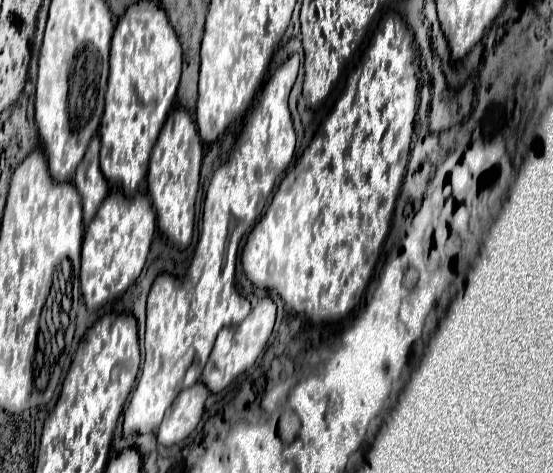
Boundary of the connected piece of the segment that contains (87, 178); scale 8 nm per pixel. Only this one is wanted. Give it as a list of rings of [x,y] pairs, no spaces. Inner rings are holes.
[[[95,134],[75,172],[75,186],[83,200],[83,224],[91,222],[99,204],[107,196],[107,184],[99,170],[99,148],[101,148],[101,142],[99,142],[99,136]]]

